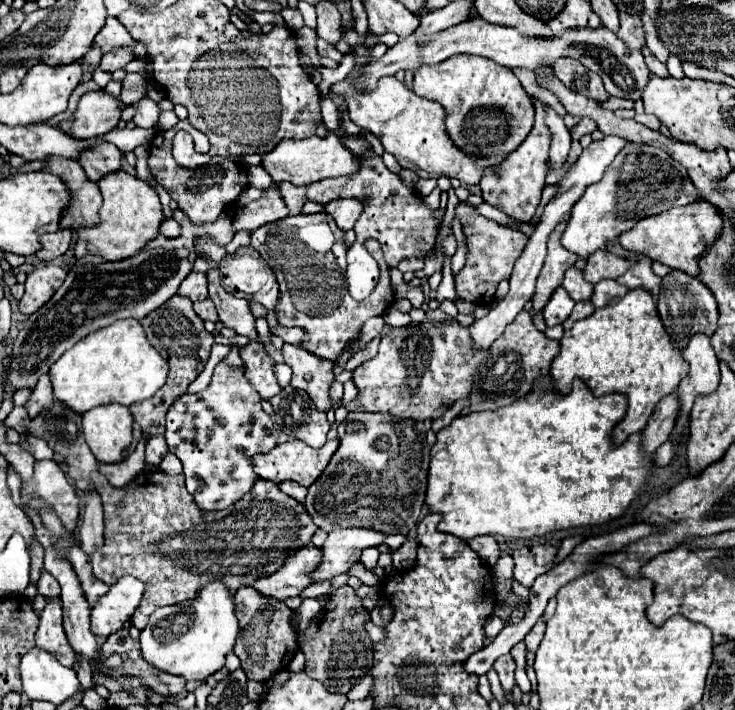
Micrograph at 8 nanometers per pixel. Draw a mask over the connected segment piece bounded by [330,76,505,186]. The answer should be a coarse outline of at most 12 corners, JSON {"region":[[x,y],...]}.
{"region":[[393,76],[361,94],[331,86],[349,117],[419,178],[479,184],[505,156],[473,158],[445,108]]}

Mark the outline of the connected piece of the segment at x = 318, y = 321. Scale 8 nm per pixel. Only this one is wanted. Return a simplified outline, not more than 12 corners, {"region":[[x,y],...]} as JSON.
{"region":[[327,214],[265,224],[251,246],[277,276],[277,322],[339,358],[395,300],[389,266],[349,296],[345,230]]}

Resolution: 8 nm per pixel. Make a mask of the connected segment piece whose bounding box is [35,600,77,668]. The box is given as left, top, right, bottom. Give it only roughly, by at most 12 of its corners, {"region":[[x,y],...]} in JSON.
{"region":[[47,602],[37,648],[73,668],[77,654],[65,636],[61,604]]}

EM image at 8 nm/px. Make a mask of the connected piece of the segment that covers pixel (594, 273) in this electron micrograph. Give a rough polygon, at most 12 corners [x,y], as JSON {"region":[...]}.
{"region":[[599,250],[587,258],[583,276],[591,284],[617,280],[633,258]]}

